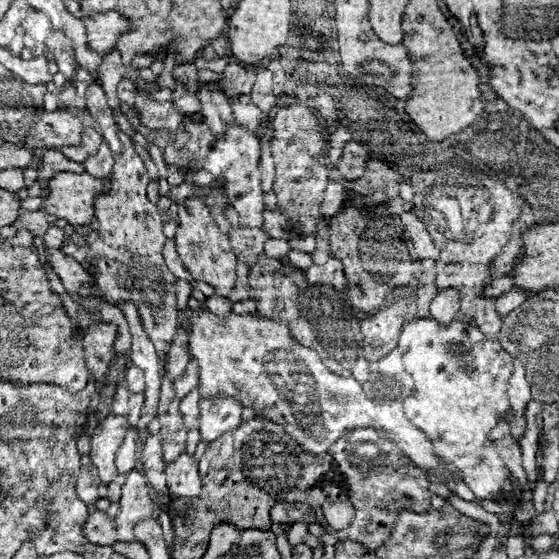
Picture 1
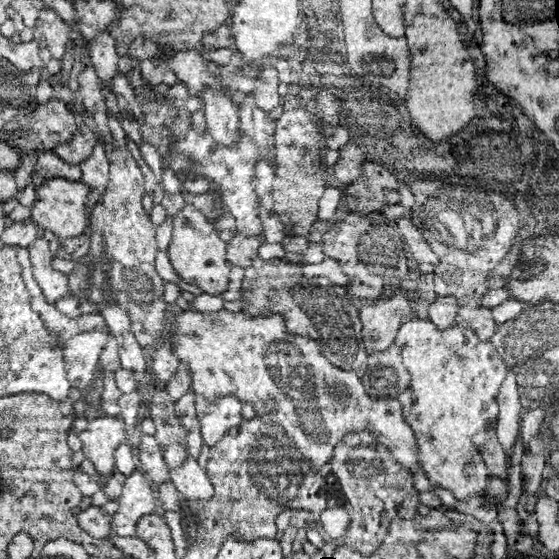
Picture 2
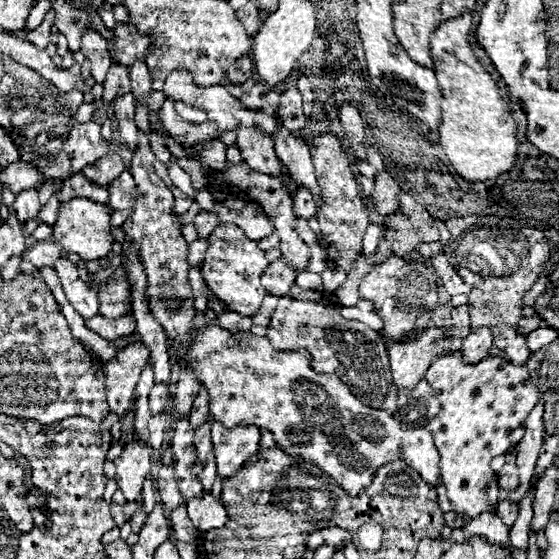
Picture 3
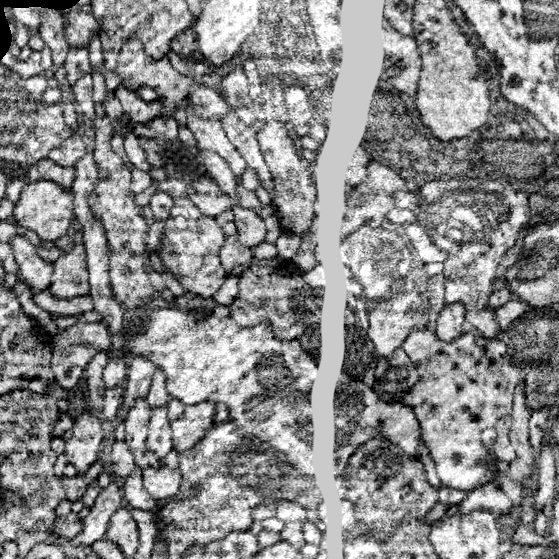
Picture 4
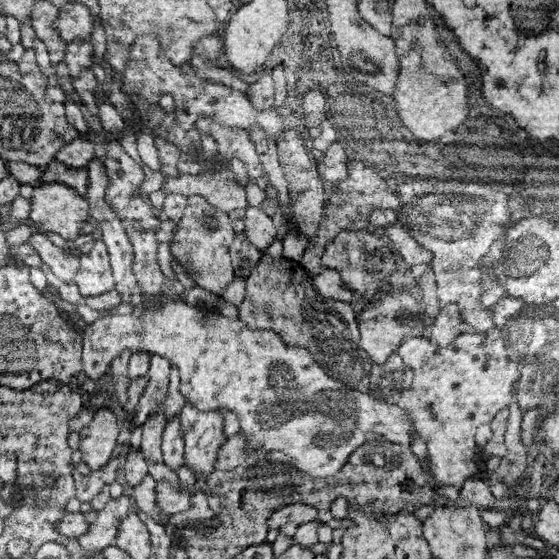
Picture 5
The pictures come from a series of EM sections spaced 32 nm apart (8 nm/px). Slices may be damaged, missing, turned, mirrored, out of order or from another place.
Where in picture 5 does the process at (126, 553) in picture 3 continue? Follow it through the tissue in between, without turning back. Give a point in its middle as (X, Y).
(70, 525)

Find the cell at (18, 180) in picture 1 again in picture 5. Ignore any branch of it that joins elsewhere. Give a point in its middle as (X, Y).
(5, 192)

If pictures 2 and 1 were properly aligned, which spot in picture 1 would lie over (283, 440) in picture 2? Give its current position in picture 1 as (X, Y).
(280, 440)

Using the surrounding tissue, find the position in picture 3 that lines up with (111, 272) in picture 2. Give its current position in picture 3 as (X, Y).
(143, 288)

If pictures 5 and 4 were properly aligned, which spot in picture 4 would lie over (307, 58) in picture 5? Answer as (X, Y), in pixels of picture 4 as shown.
(281, 53)

